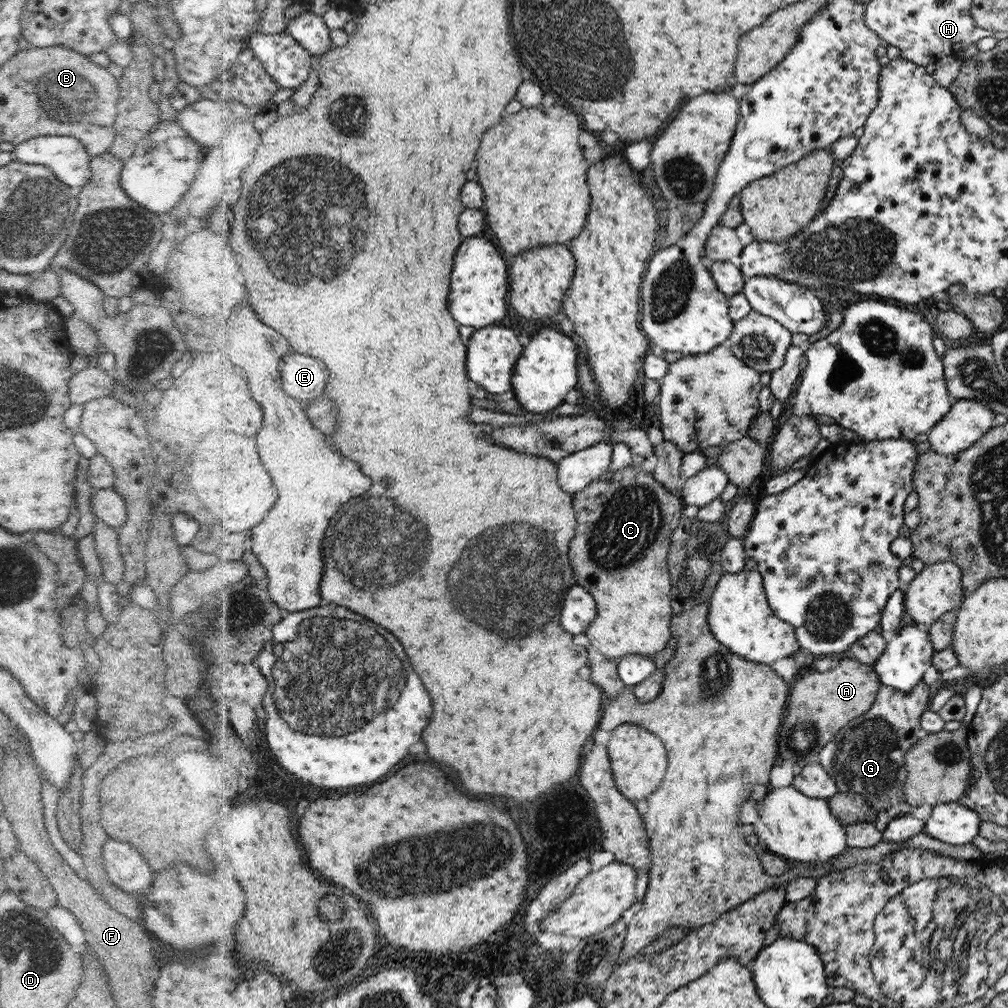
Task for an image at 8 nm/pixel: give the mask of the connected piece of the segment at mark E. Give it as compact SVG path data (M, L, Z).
M293 352L282 359L281 375L288 394L304 403L324 396L331 379L331 372L323 360Z

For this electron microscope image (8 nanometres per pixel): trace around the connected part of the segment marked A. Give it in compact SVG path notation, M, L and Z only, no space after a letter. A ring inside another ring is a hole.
M852 658L836 662L828 671L805 674L789 692L787 705L792 710L786 713L786 726L782 726L782 758L792 758L792 762L802 765L806 754L820 750L850 721L869 712L881 686L873 665Z

